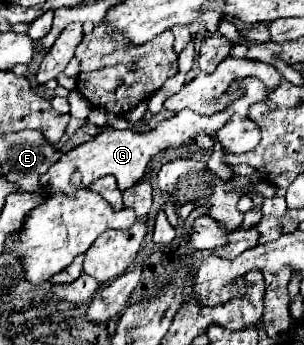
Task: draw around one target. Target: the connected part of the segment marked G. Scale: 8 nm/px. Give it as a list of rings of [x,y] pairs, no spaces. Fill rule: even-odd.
[[[247,78],[247,80],[237,80],[235,84],[231,84],[231,92],[239,94],[237,100],[233,100],[223,112],[215,112],[213,116],[199,116],[191,110],[181,110],[177,112],[173,118],[161,120],[153,130],[149,132],[131,132],[131,130],[105,130],[101,134],[97,134],[93,140],[79,144],[77,148],[73,148],[71,152],[63,154],[61,160],[41,178],[41,184],[49,184],[51,192],[63,192],[63,194],[73,194],[77,188],[69,184],[71,174],[75,170],[81,170],[81,188],[89,186],[93,180],[101,178],[101,176],[115,176],[119,190],[127,190],[131,188],[145,172],[149,160],[153,156],[157,156],[161,150],[175,150],[175,148],[187,148],[195,144],[195,138],[203,132],[207,136],[215,136],[217,130],[227,124],[227,120],[231,116],[243,116],[247,118],[247,112],[251,108],[251,104],[257,104],[259,100],[267,100],[267,88],[263,88],[261,80]]]

